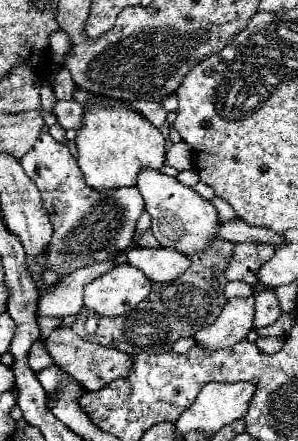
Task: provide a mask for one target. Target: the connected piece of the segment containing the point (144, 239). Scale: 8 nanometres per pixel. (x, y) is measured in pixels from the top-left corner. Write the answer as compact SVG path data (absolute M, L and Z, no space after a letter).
M150 229L146 231L134 231L134 243L136 245L142 245L142 247L160 247L158 241L154 241L154 235L150 233Z

